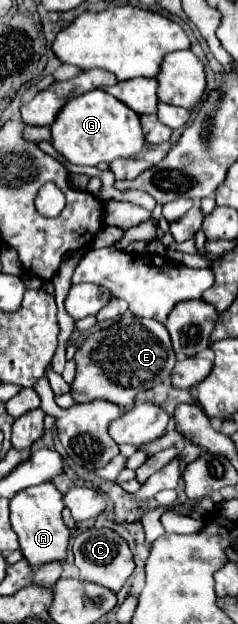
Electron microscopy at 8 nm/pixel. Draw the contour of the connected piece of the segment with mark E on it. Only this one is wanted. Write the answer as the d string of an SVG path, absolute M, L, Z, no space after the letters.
M126 312L114 322L98 326L96 332L90 332L78 346L74 362L76 378L70 394L76 404L100 398L118 404L120 408L130 408L140 392L162 384L170 376L176 356L164 324Z

